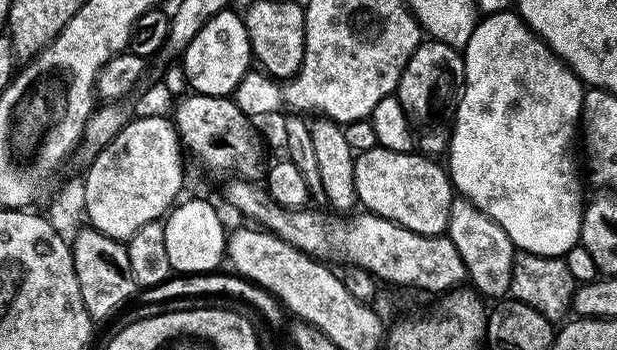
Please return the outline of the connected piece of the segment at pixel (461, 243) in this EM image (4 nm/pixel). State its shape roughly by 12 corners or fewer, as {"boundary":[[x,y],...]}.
{"boundary":[[472,201],[451,207],[447,235],[472,288],[509,293],[515,246]]}

